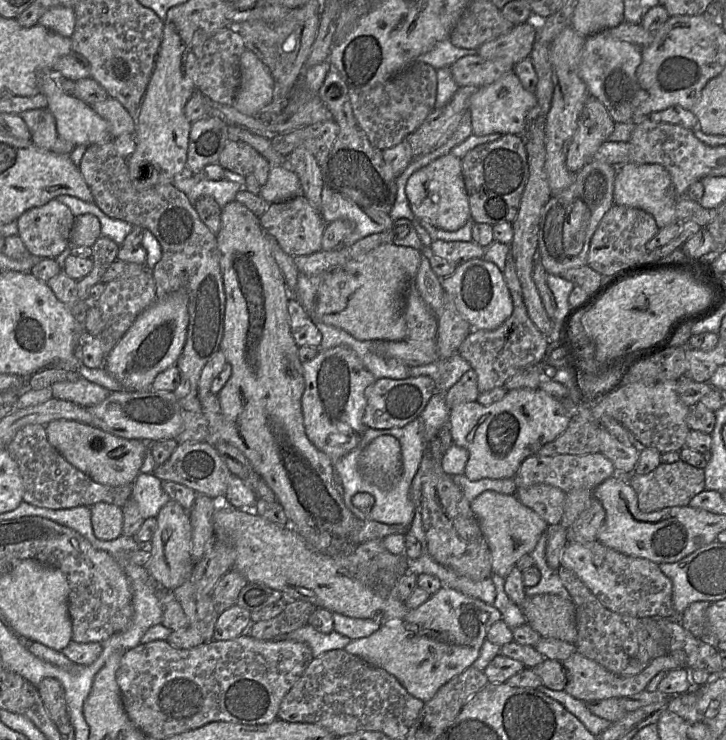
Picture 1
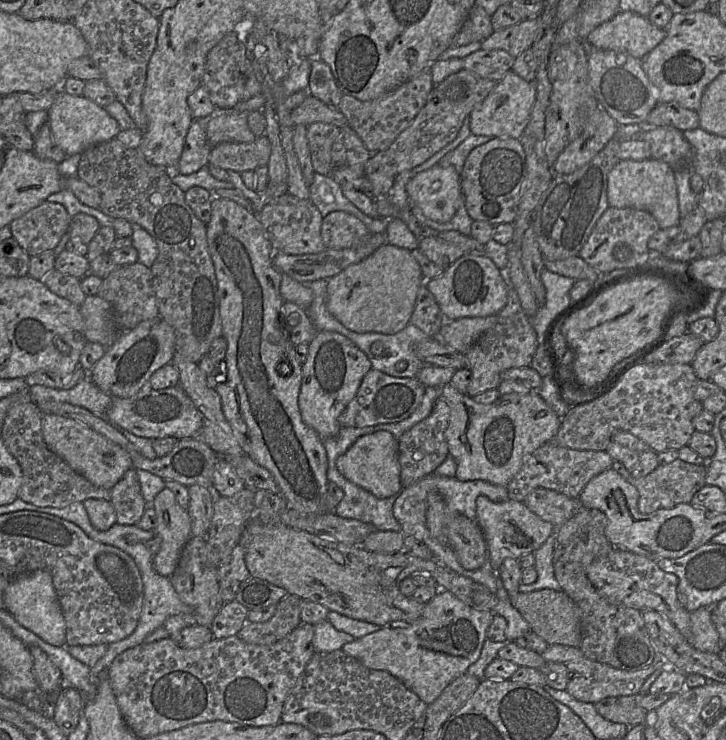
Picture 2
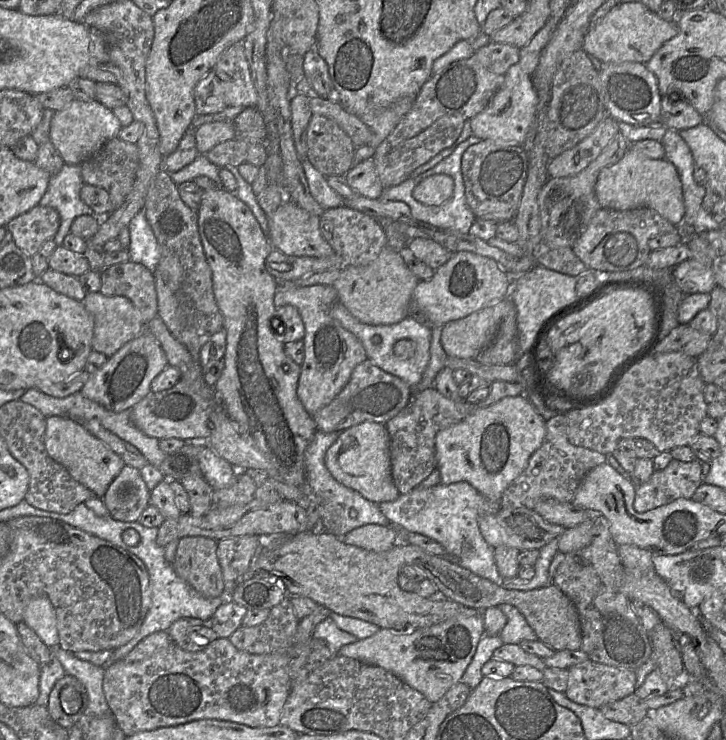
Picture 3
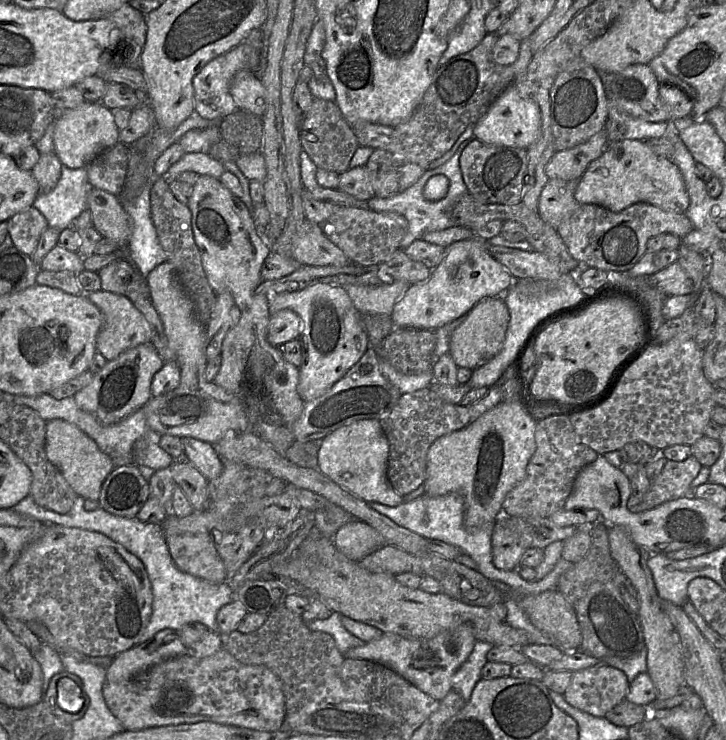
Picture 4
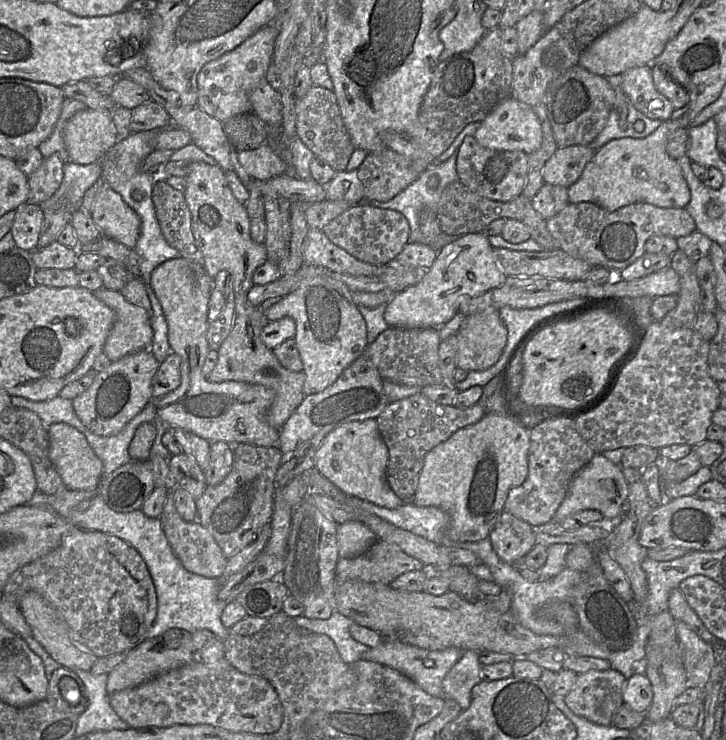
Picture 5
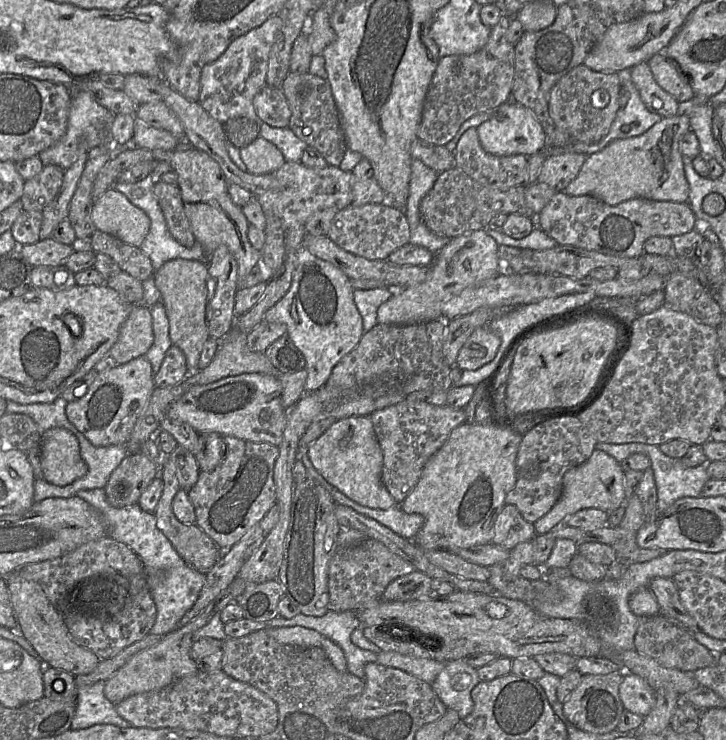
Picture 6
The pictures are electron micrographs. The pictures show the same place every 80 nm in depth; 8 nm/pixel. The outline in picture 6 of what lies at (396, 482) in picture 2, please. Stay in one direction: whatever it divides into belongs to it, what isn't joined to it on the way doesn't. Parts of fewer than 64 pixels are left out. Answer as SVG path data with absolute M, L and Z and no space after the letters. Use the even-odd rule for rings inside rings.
M369 416L335 421L309 446L306 456L329 484L358 504L382 510L397 505L382 481L383 452Z

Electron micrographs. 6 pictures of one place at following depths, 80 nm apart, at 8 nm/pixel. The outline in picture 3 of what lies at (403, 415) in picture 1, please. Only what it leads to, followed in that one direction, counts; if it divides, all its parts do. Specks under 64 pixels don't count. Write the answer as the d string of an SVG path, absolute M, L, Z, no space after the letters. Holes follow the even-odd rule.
M368 358L358 364L341 392L313 416L317 431L341 432L362 422L386 423L410 402L413 389L402 379L374 365Z

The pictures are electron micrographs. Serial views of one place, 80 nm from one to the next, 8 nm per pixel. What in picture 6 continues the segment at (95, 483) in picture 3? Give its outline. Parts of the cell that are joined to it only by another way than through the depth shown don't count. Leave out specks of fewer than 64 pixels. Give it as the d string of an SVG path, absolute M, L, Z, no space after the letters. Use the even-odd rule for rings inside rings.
M51 428L42 434L40 462L43 479L57 486L66 486L86 475L87 464L80 455L78 439L65 428Z

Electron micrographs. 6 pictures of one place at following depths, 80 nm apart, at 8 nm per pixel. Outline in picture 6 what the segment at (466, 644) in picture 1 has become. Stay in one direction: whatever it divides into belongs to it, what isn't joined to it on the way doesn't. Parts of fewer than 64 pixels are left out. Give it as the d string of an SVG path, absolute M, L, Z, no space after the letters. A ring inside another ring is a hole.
M380 651L376 655L377 663L401 669L430 685L446 665L433 659L416 658L392 651Z

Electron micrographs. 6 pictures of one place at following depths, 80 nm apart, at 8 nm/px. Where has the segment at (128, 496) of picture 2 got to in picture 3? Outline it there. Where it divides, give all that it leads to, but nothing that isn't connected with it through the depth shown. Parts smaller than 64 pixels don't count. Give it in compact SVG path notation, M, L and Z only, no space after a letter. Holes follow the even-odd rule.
M125 465L110 483L102 500L113 519L135 522L150 504L150 492L139 469Z

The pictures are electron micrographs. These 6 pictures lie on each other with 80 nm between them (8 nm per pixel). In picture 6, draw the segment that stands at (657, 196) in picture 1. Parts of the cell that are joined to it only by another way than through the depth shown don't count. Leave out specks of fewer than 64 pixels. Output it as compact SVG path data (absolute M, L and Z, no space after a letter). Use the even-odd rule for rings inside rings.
M675 115L661 119L639 136L615 140L601 151L587 156L577 177L563 192L569 196L592 196L611 206L634 198L687 203L689 185L679 142L689 130L689 118Z

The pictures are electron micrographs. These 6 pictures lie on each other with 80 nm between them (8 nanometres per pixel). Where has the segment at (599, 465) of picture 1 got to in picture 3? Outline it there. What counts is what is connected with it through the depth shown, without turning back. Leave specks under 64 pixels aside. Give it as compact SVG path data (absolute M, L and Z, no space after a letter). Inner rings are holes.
M563 413L546 420L546 434L541 446L531 455L525 470L505 489L500 499L501 508L534 508L540 499L552 498L571 502L585 477L594 467L606 462L606 455L571 444L568 440L568 423Z

